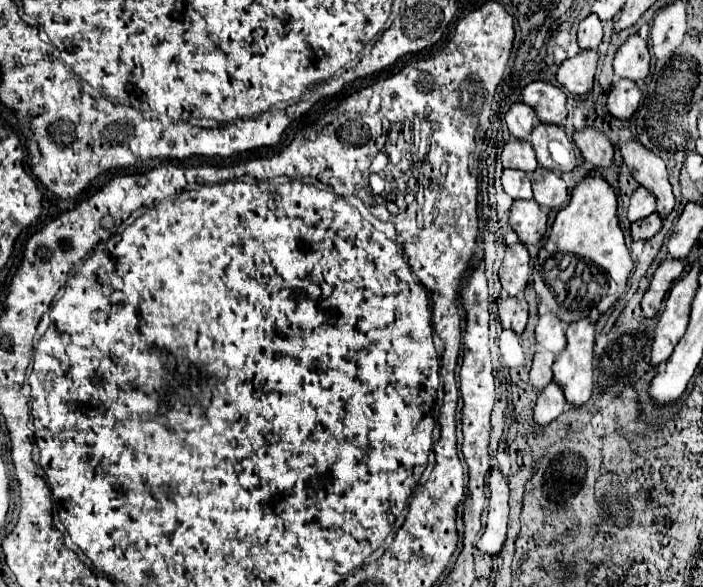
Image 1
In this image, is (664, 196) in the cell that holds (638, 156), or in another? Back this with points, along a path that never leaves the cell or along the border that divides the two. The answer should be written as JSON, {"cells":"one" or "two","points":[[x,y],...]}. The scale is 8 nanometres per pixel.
{"cells":"one","points":[[659,183]]}

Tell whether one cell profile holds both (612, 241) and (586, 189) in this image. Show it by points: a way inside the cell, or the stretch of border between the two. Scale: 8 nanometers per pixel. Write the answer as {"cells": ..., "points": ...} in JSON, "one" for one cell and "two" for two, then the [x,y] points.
{"cells":"one","points":[[598,216]]}

